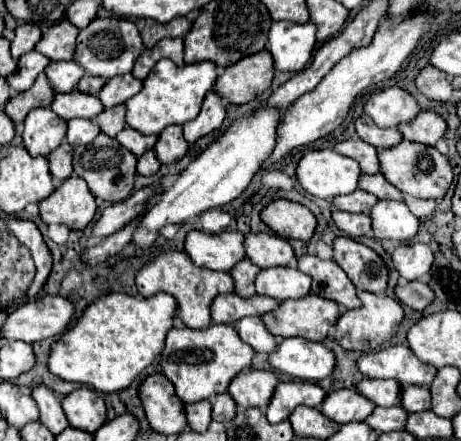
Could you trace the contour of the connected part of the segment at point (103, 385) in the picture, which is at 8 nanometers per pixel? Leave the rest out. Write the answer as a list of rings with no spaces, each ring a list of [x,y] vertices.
[[[110,292],[96,298],[72,328],[52,344],[48,370],[62,380],[82,382],[96,392],[118,392],[148,368],[164,348],[166,332],[172,328],[176,300],[170,294],[158,292],[150,298]]]

